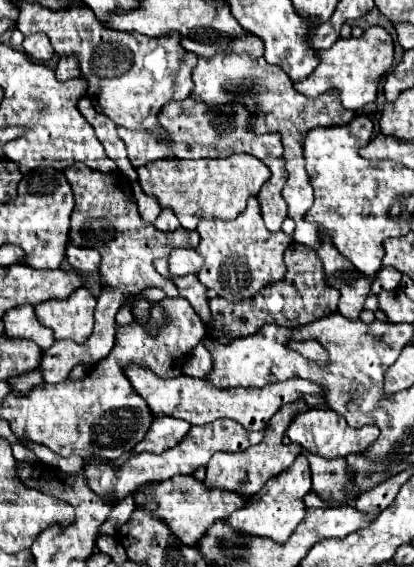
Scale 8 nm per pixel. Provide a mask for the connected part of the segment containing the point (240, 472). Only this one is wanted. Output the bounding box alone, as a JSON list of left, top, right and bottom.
[204,402,310,496]

